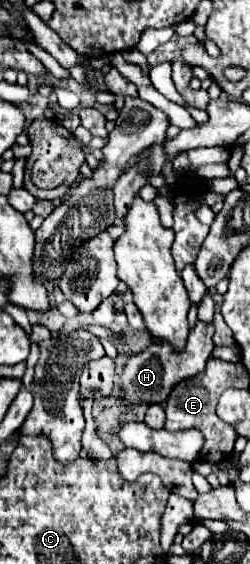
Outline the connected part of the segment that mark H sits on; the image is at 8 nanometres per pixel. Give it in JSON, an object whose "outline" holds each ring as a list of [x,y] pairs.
{"outline":[[[197,322],[197,326],[189,332],[189,342],[185,346],[183,352],[173,354],[171,346],[159,346],[159,344],[151,344],[149,348],[145,348],[139,354],[133,354],[127,364],[123,366],[123,374],[119,380],[121,392],[117,394],[119,398],[123,398],[125,406],[139,406],[139,404],[165,404],[171,390],[187,378],[197,376],[199,372],[205,370],[205,364],[215,348],[213,344],[213,324],[203,324]]]}

